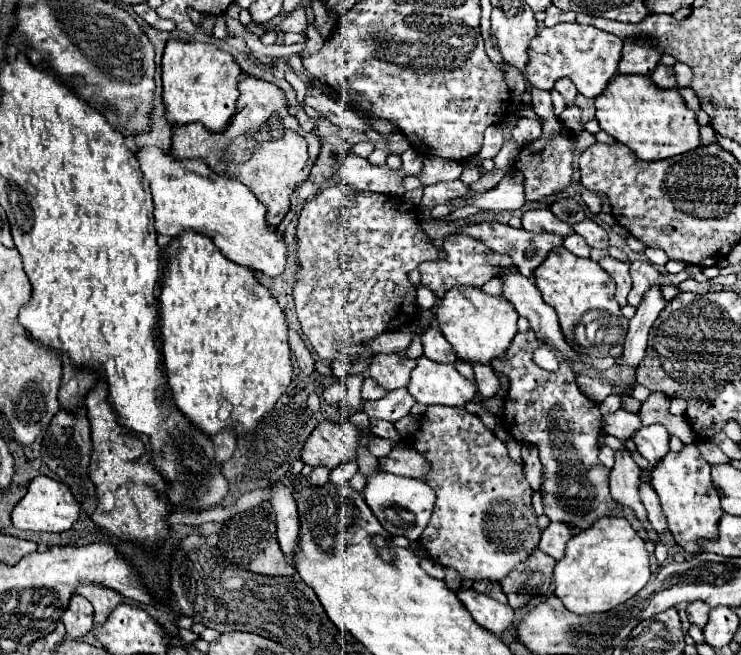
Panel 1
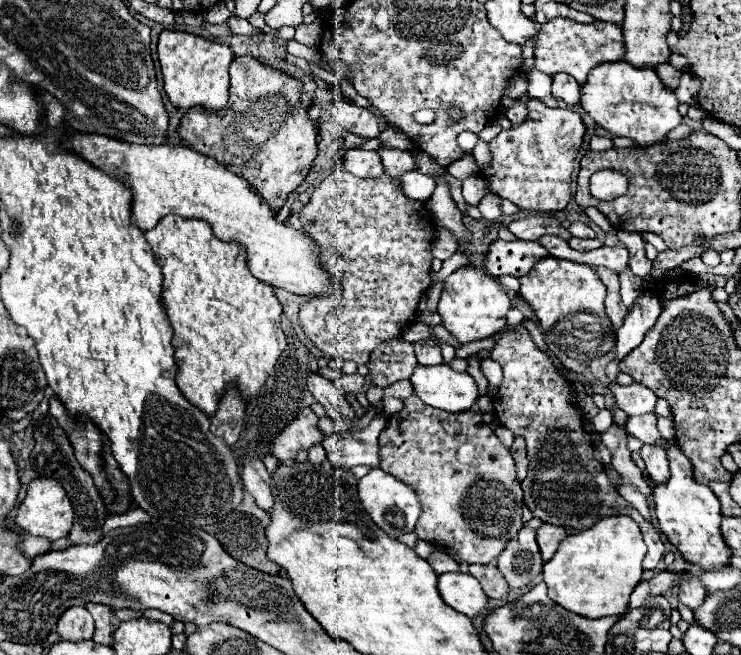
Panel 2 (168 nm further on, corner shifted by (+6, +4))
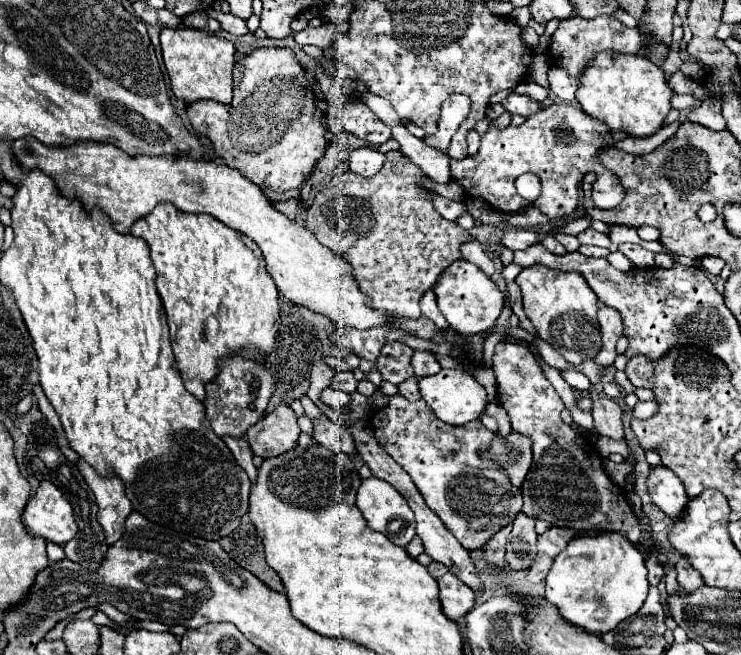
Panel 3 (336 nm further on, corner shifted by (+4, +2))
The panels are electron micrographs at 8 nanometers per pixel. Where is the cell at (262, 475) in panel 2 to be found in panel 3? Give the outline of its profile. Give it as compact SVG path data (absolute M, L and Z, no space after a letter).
M224 436L222 440L224 440L226 446L230 448L232 456L236 458L236 462L246 470L246 474L248 474L250 480L254 482L254 480L256 480L256 468L254 468L254 464L252 464L252 450L250 450L248 442L246 442L244 438L228 438L228 436Z

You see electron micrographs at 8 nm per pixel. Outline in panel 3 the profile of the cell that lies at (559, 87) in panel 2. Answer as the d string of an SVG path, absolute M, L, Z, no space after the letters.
M550 68L548 72L548 84L550 84L550 92L558 96L558 100L574 104L574 96L576 96L576 88L578 88L578 80L564 74L564 70L560 68Z

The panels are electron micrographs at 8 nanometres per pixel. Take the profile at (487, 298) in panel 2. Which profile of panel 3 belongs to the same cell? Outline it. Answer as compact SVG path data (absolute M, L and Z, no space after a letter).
M466 260L452 262L432 290L436 294L440 312L448 320L448 326L462 336L474 336L478 332L490 330L504 308L502 292L498 290L498 286L476 264L470 264Z

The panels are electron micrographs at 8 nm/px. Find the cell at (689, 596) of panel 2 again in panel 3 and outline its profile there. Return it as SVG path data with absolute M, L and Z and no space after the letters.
M682 556L682 558L676 562L676 570L678 570L678 584L680 584L684 590L696 590L696 588L700 588L700 584L704 584L704 582L700 580L700 574L690 566L688 558Z

